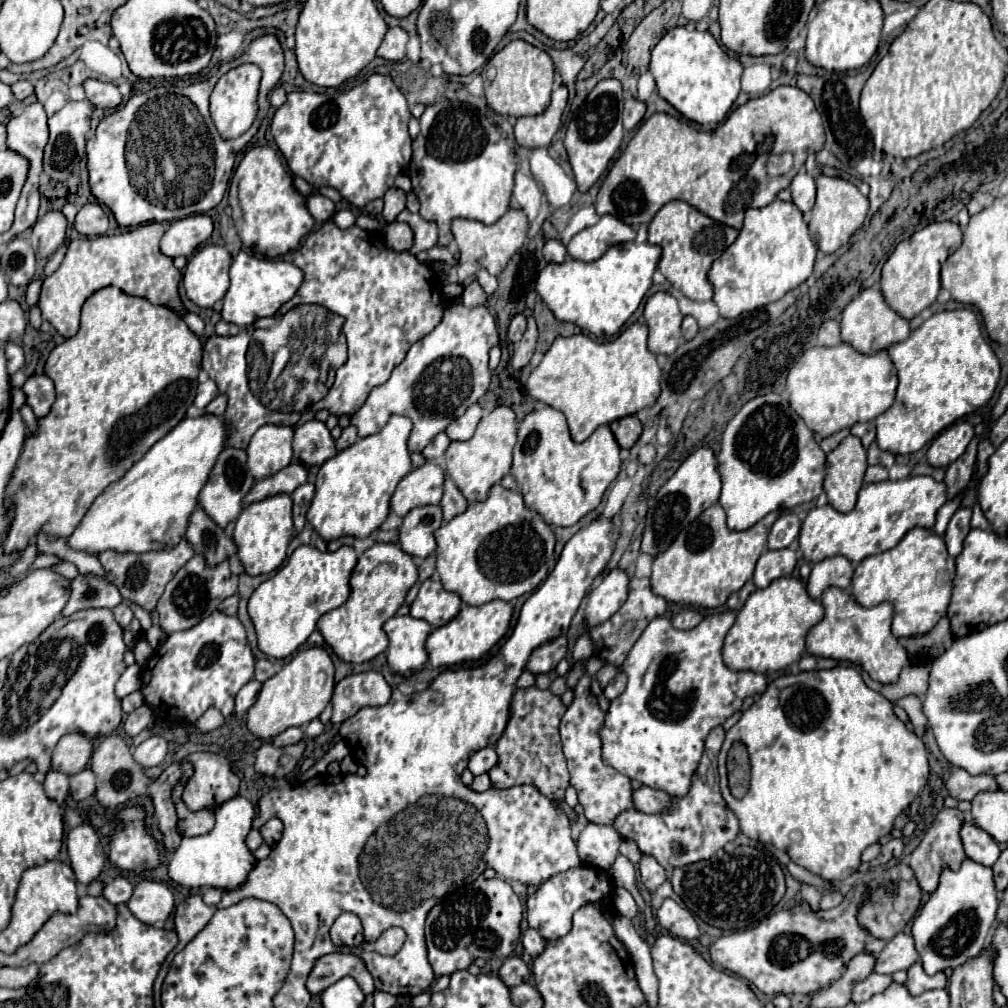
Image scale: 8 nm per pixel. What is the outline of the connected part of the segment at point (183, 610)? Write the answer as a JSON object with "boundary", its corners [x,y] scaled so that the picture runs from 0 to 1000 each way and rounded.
{"boundary":[[[192,551],[175,570],[173,574],[165,580],[163,590],[157,596],[157,608],[159,608],[159,620],[165,628],[173,628],[179,624],[188,624],[190,620],[198,618],[202,612],[206,612],[214,602],[228,590],[234,588],[236,582],[236,572],[230,570],[226,557],[218,559],[216,563],[206,564],[202,561],[202,555],[198,551]]]}

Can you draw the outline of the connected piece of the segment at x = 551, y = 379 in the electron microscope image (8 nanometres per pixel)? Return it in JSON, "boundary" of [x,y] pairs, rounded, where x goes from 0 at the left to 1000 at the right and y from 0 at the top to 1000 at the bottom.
{"boundary":[[[635,318],[623,322],[619,330],[615,330],[611,336],[593,340],[585,336],[583,332],[567,332],[567,334],[552,334],[546,346],[542,348],[538,360],[528,368],[524,374],[522,386],[524,390],[532,396],[538,398],[554,408],[558,408],[563,416],[563,424],[567,430],[569,438],[579,438],[583,436],[591,424],[603,422],[615,414],[629,412],[631,408],[649,402],[651,394],[655,392],[655,364],[651,358],[651,352],[641,344],[641,334],[643,334],[643,324]]]}

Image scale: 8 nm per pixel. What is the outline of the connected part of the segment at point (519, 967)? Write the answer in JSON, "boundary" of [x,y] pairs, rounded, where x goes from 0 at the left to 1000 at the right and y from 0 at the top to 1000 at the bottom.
{"boundary":[[[504,949],[498,955],[498,959],[494,963],[494,969],[498,971],[500,977],[512,979],[512,977],[516,977],[516,975],[526,971],[526,961],[524,961],[524,957],[516,949]]]}

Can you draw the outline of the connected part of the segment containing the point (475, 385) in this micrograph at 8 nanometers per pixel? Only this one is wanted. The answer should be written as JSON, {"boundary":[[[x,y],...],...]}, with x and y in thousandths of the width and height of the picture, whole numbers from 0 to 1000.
{"boundary":[[[450,301],[442,305],[440,314],[431,328],[407,344],[401,358],[389,368],[389,374],[381,382],[369,386],[359,406],[349,412],[349,422],[355,424],[355,432],[363,434],[375,430],[385,414],[395,410],[407,414],[411,420],[405,445],[419,447],[429,434],[440,428],[482,390],[488,374],[484,366],[484,350],[494,338],[492,316],[482,303],[460,305],[458,301]]]}

